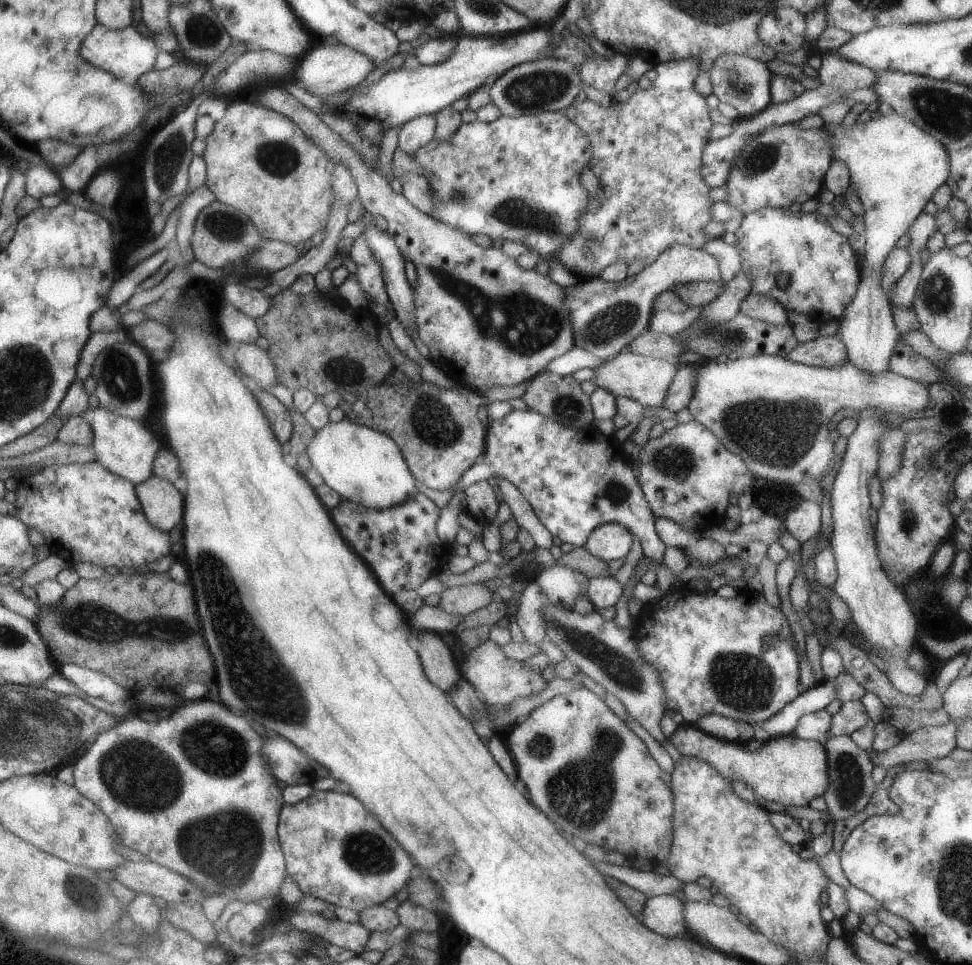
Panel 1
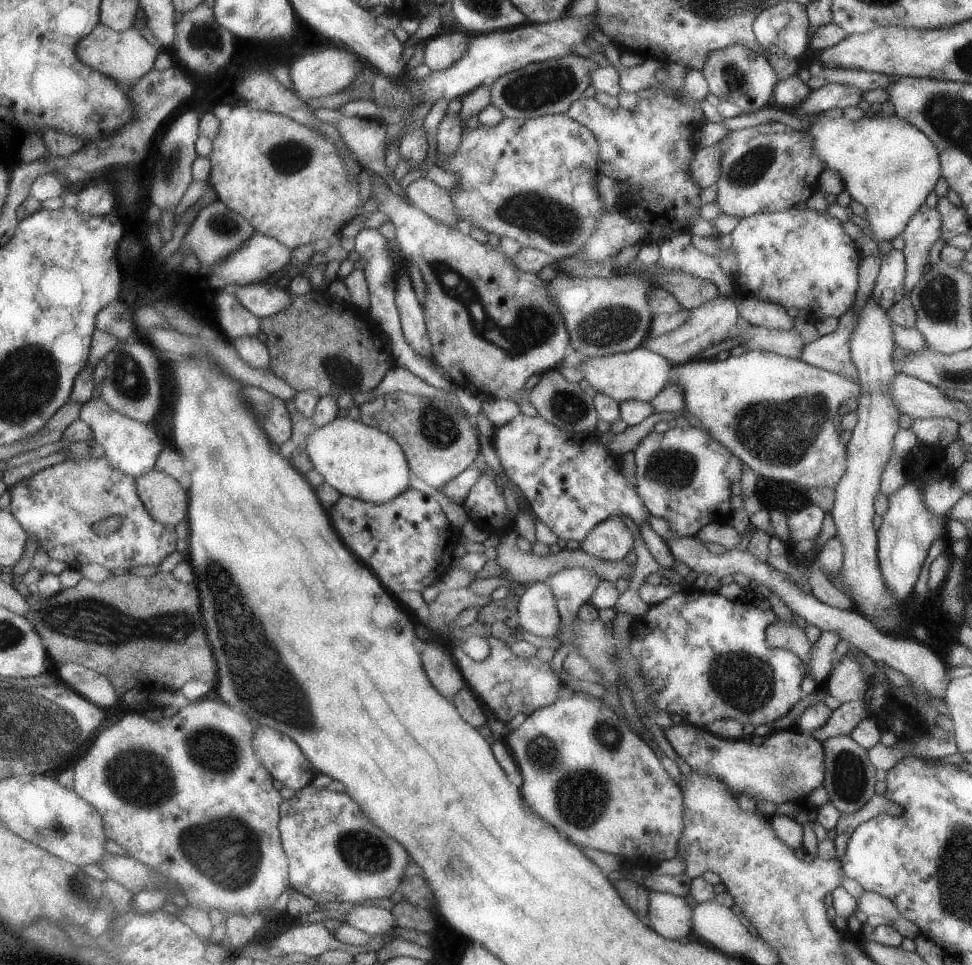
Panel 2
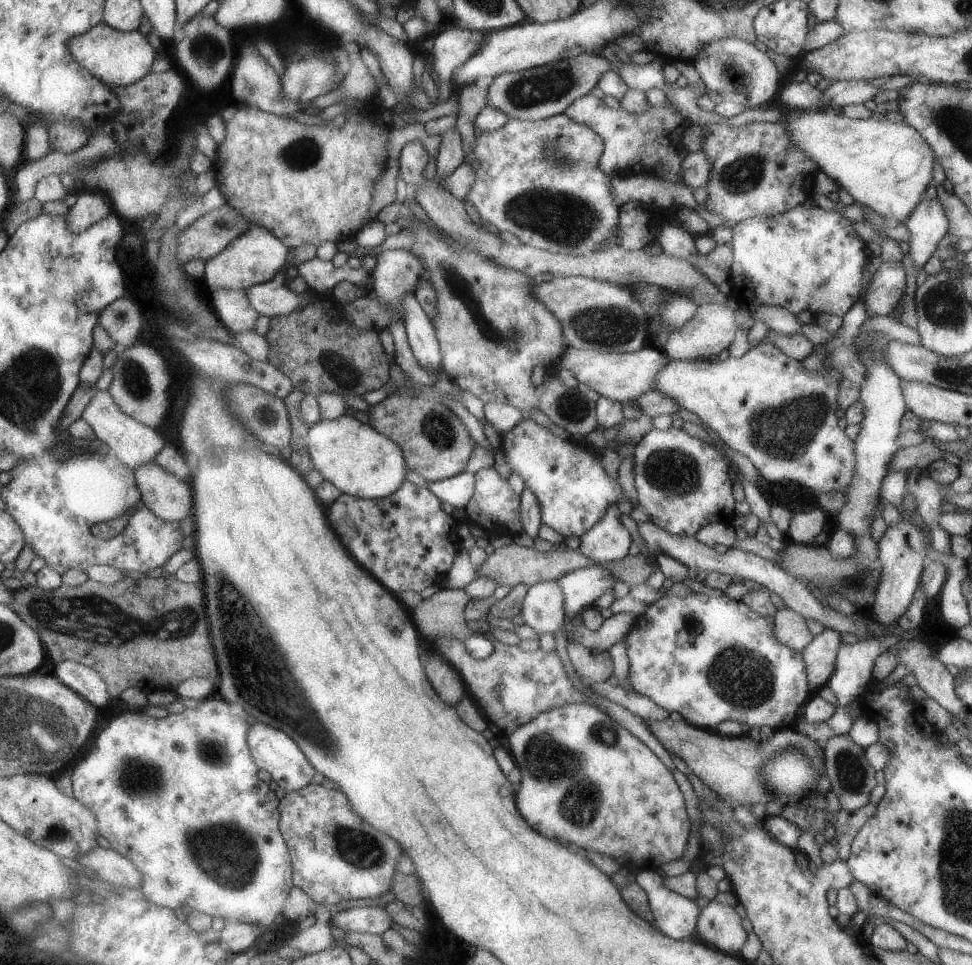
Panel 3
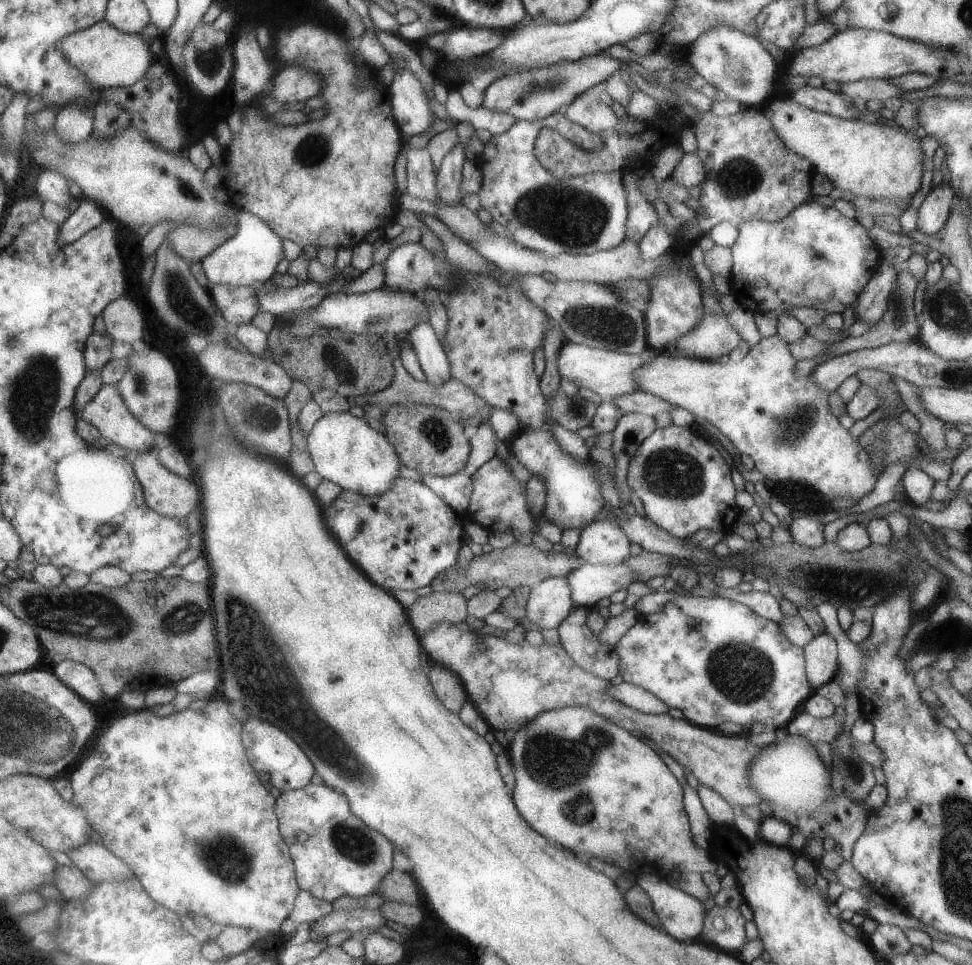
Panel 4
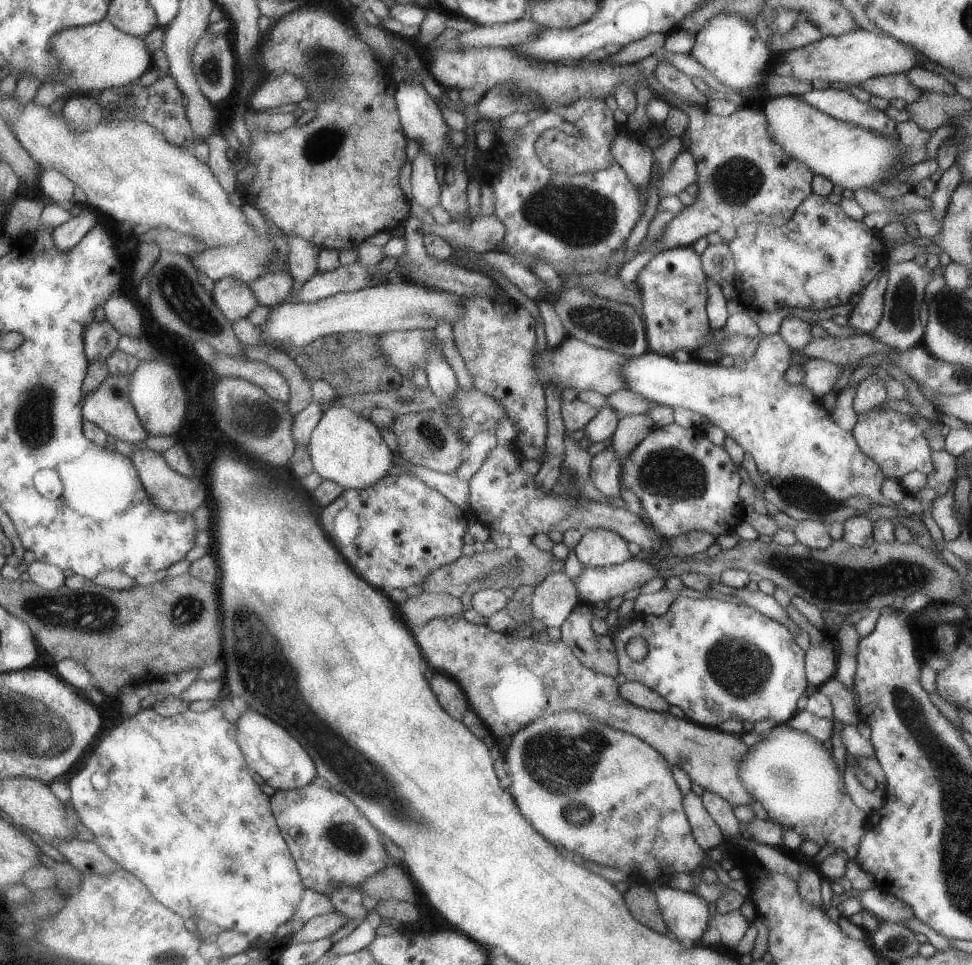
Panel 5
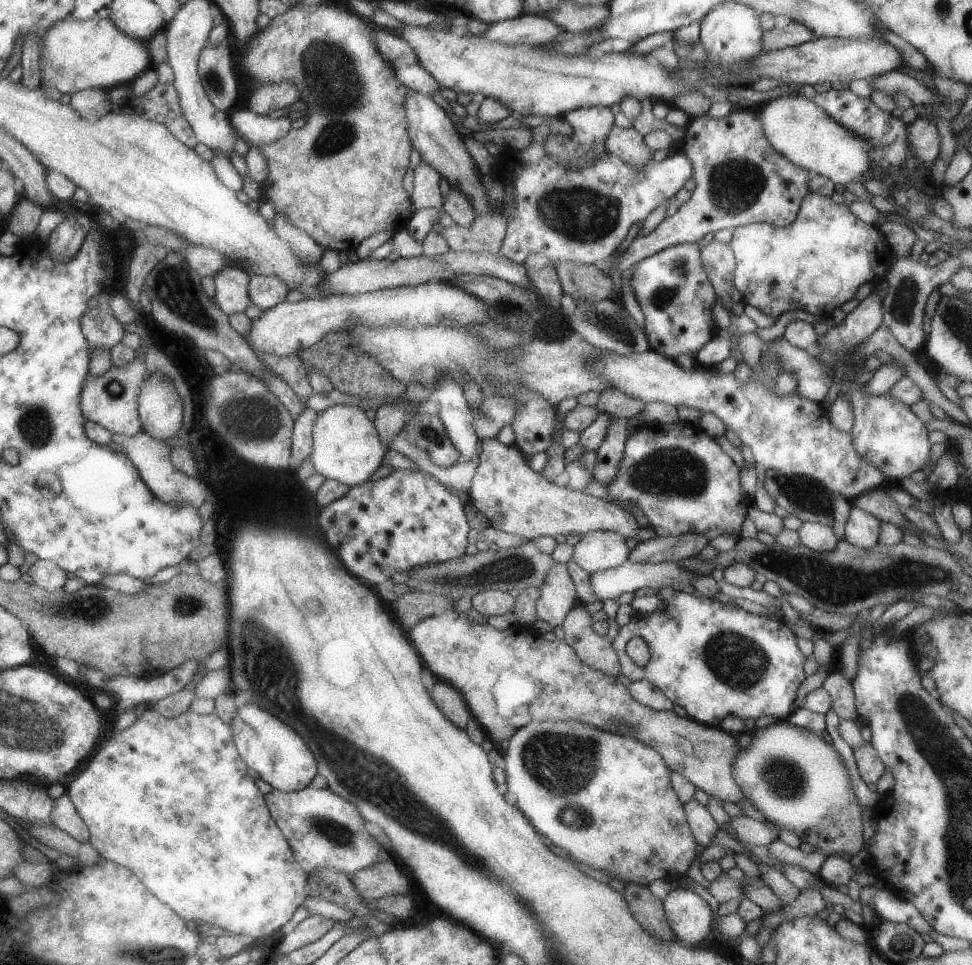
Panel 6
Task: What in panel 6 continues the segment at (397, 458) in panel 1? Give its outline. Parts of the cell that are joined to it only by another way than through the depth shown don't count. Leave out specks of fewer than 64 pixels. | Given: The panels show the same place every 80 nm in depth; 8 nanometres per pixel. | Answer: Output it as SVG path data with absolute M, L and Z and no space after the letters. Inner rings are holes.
M336 405L323 412L313 426L313 450L310 454L315 473L325 479L334 479L348 488L367 482L369 477L383 465L386 448L376 431L374 422L358 406Z

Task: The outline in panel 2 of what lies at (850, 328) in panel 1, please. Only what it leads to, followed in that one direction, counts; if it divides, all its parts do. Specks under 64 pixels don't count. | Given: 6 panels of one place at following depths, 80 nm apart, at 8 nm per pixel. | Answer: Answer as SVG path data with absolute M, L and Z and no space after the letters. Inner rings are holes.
M818 113L817 115L808 117L812 117L812 121L809 124L809 127L806 130L802 130L802 132L805 132L811 140L813 150L818 155L818 158L823 161L825 168L830 169L831 171L836 171L839 178L842 179L845 184L845 190L850 192L851 198L862 203L862 206L866 208L869 216L868 221L871 225L870 229L872 227L871 230L873 232L872 239L878 243L878 248L881 250L879 242L891 242L898 234L900 234L906 228L907 222L912 218L912 216L914 216L914 213L925 203L926 196L935 190L935 184L940 178L940 175L943 174L937 146L919 128L916 128L909 122L902 120L896 114L889 117L881 115L873 115L871 117L866 116L858 121L851 121L847 117L844 117L844 115L839 116L838 118L832 118L826 116L824 113ZM872 298L863 305L858 314L859 321L855 325L850 344L851 355L859 372L858 382L861 384L856 411L859 421L853 428L852 438L846 444L847 469L834 489L835 503L830 513L835 522L837 537L843 544L842 590L847 590L846 594L855 602L856 610L860 611L863 617L870 619L879 631L902 636L900 628L904 626L904 620L900 614L900 605L889 588L886 588L882 578L878 560L877 531L872 523L876 516L874 502L880 490L880 476L892 456L894 436L900 430L898 420L902 412L898 410L891 395L891 384L897 375L893 361L896 344L887 311Z

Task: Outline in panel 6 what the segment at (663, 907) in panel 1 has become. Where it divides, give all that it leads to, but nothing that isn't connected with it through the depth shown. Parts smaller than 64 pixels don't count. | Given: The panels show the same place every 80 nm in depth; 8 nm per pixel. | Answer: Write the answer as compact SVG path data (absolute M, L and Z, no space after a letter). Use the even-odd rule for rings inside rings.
M679 887L662 902L668 922L680 942L692 947L708 944L715 916L705 899L691 889Z

